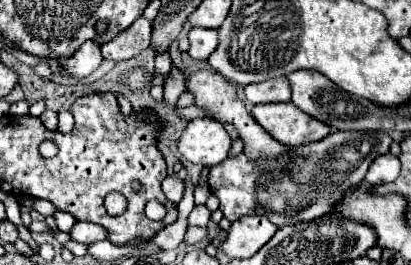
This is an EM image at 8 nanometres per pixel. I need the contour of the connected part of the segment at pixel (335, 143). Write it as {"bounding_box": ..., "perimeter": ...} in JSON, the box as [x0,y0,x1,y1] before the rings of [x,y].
{"bounding_box":[209,131,391,227],"perimeter":[[[333,131],[323,141],[299,145],[291,149],[287,155],[281,157],[261,157],[259,161],[249,161],[245,153],[239,153],[237,157],[227,157],[221,165],[209,169],[209,187],[211,193],[221,201],[223,215],[233,223],[241,219],[243,215],[265,215],[271,223],[277,227],[299,223],[299,221],[311,221],[327,211],[333,211],[333,205],[341,201],[343,193],[361,187],[363,177],[371,165],[371,161],[377,155],[383,155],[389,151],[391,137],[385,131]]]}

